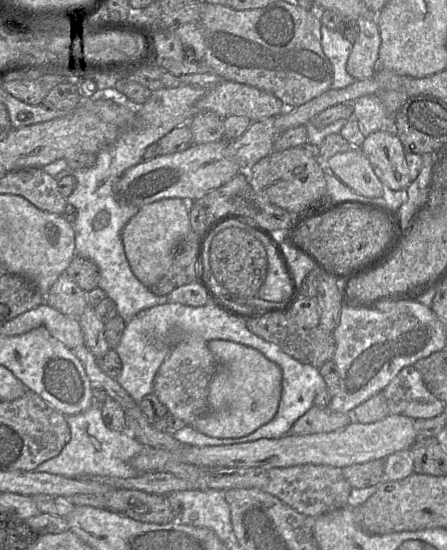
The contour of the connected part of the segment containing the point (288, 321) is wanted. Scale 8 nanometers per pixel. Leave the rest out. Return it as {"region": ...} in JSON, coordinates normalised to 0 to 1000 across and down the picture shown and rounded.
{"region":[[[669,536],[647,567],[602,565],[582,576],[548,582],[548,587],[562,604],[617,625],[653,651],[714,671],[745,653],[752,635],[745,604],[718,596],[714,584],[716,562],[707,542]]]}

